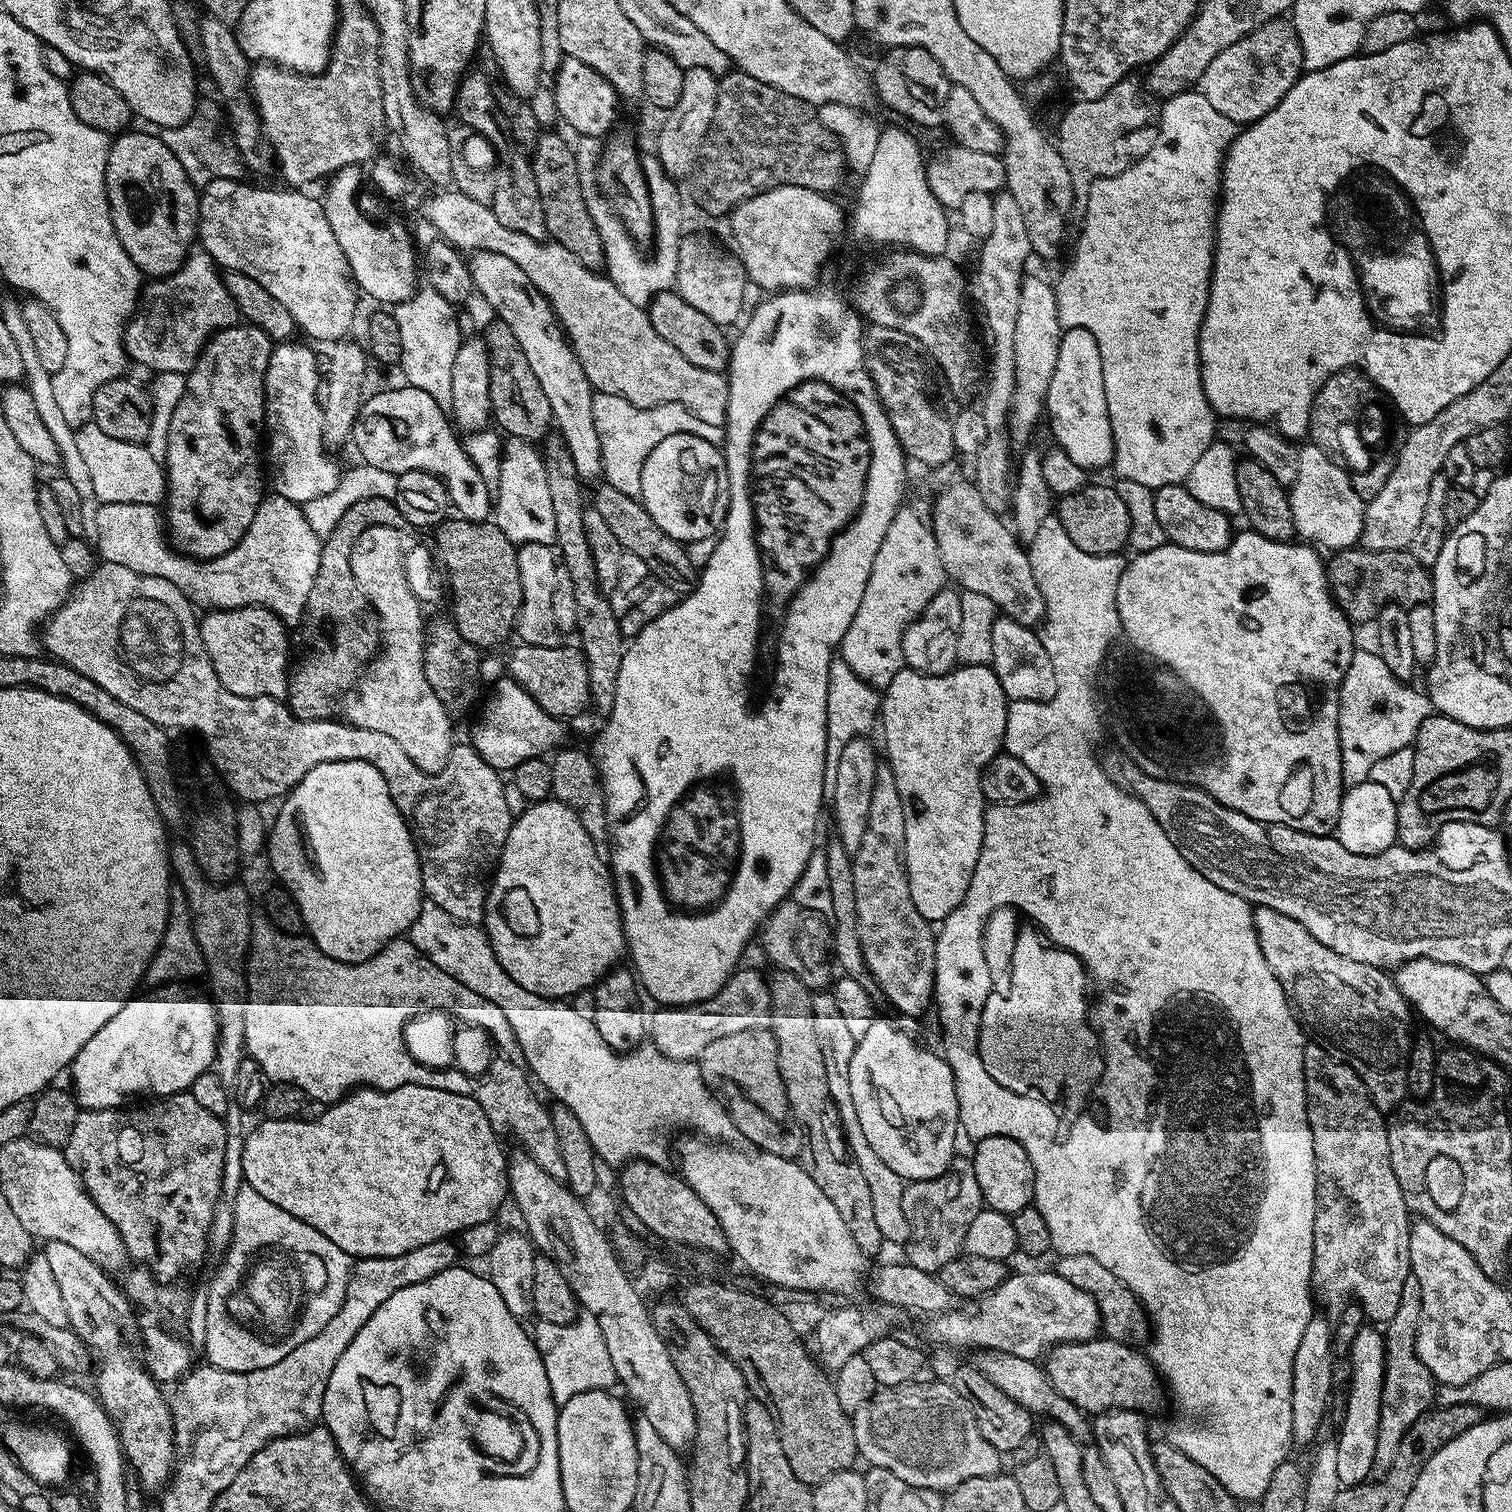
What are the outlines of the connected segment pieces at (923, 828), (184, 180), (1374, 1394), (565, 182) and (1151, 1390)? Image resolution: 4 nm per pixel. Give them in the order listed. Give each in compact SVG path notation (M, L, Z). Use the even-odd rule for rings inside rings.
M961 664L952 669L951 672L946 674L938 674L937 676L927 676L921 672L915 672L910 667L903 667L900 672L894 674L889 685L886 685L882 690L882 699L880 702L879 715L878 715L878 728L879 731L884 731L884 748L882 744L882 752L886 755L886 763L891 766L892 773L894 774L894 782L898 784L898 794L904 803L904 817L906 818L906 834L904 835L904 866L908 870L908 885L910 886L910 898L914 902L914 906L918 906L918 914L922 914L922 918L926 918L930 922L942 922L953 910L958 907L962 902L962 898L966 898L966 890L970 890L970 878L974 878L974 866L978 866L978 854L982 850L982 838L984 837L984 809L986 801L982 794L982 782L980 781L980 774L984 768L991 762L994 757L1001 751L1004 742L1004 731L1006 730L1006 714L1008 713L1008 705L1010 701L1008 695L1002 690L1002 682L998 682L998 678L994 674L994 670L987 664L984 665L964 665Z
M132 131L119 133L108 150L106 190L108 204L112 207L114 230L126 254L140 267L145 277L174 276L188 259L198 236L198 188L186 170L182 170L182 162L174 158L159 135Z
M1365 1326L1356 1334L1349 1350L1348 1360L1352 1362L1350 1386L1342 1426L1339 1434L1336 1434L1337 1471L1343 1487L1363 1484L1373 1475L1385 1362L1384 1338L1378 1330L1377 1332L1375 1330L1377 1330L1375 1327Z
M544 130L537 136L530 152L534 183L538 185L538 198L542 198L542 214L546 218L548 236L555 243L566 246L582 266L600 272L604 268L604 247L594 218L586 206L586 190L580 181L576 154L571 143L567 144L556 130Z
M1097 1338L1056 1344L1043 1357L1042 1367L1053 1390L1085 1414L1115 1412L1117 1408L1148 1414L1166 1396L1161 1377L1147 1355L1139 1347L1117 1340Z

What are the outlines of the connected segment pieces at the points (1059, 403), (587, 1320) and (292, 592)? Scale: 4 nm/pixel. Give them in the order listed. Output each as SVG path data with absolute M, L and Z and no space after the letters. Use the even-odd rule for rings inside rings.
M1070 328L1061 335L1058 366L1054 366L1046 401L1046 424L1052 427L1056 439L1053 441L1078 466L1086 470L1107 469L1113 463L1114 442L1106 410L1106 390L1102 386L1102 366L1098 363L1098 344L1094 342L1094 334L1085 328Z
M577 1315L571 1324L551 1324L540 1320L537 1325L536 1332L534 1328L536 1349L540 1351L542 1366L546 1366L550 1394L557 1406L570 1402L574 1394L617 1387L614 1362L610 1362L610 1353L606 1350L606 1338L602 1338L602 1330L598 1330L598 1322L593 1316Z
M275 494L265 495L254 514L254 522L250 522L242 539L226 554L215 556L212 560L198 560L177 551L166 535L166 524L162 519L161 509L154 504L101 503L97 510L97 524L98 540L94 548L97 553L100 552L101 561L126 566L126 570L134 570L138 574L166 578L166 582L174 582L174 586L178 586L178 590L182 590L182 594L196 606L209 604L207 607L212 610L268 608L280 617L285 625L296 626L301 623L304 607L308 605L310 590L314 586L314 578L318 574L318 558L322 543L321 536L310 530L310 522L306 522L301 505Z

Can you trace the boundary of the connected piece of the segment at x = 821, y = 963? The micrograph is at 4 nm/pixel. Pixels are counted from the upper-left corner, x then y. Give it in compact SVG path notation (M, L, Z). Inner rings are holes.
M785 902L768 914L762 925L762 936L763 932L764 952L776 963L777 969L792 972L809 990L829 987L834 973L830 963L832 934L829 921L823 915L805 914L796 904Z

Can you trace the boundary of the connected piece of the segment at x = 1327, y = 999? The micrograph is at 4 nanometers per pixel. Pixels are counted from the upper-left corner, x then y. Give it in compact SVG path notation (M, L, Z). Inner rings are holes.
M1257 907L1253 911L1252 921L1262 958L1266 958L1266 966L1270 966L1274 978L1278 978L1303 1027L1313 1028L1328 1039L1327 1047L1360 1075L1372 1103L1381 1113L1388 1114L1399 1108L1408 1092L1408 1053L1413 1037L1408 1036L1410 1005L1396 988L1395 979L1385 969L1375 968L1366 962L1354 962L1354 958L1342 958L1342 954L1330 950L1330 946L1322 946L1322 942L1318 942L1318 938L1314 938L1302 922L1286 914L1278 914L1278 910Z

